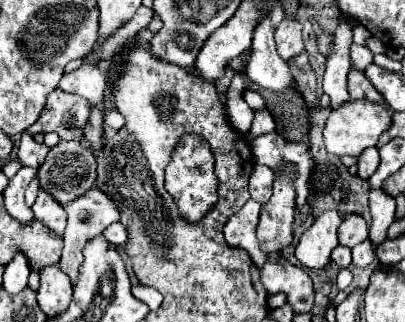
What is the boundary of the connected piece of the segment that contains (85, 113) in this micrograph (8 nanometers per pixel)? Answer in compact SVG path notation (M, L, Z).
M55 89L49 93L43 113L27 129L29 135L35 133L57 133L61 139L83 139L83 129L91 115L91 103L85 97L63 93Z

